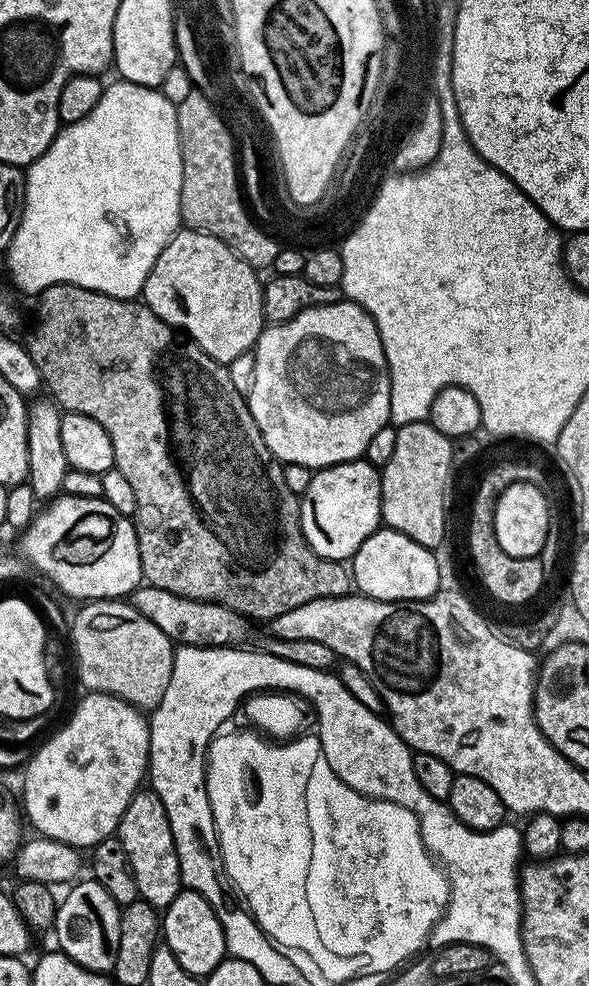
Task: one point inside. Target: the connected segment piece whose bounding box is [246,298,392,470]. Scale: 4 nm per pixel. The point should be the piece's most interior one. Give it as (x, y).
(294, 436)

